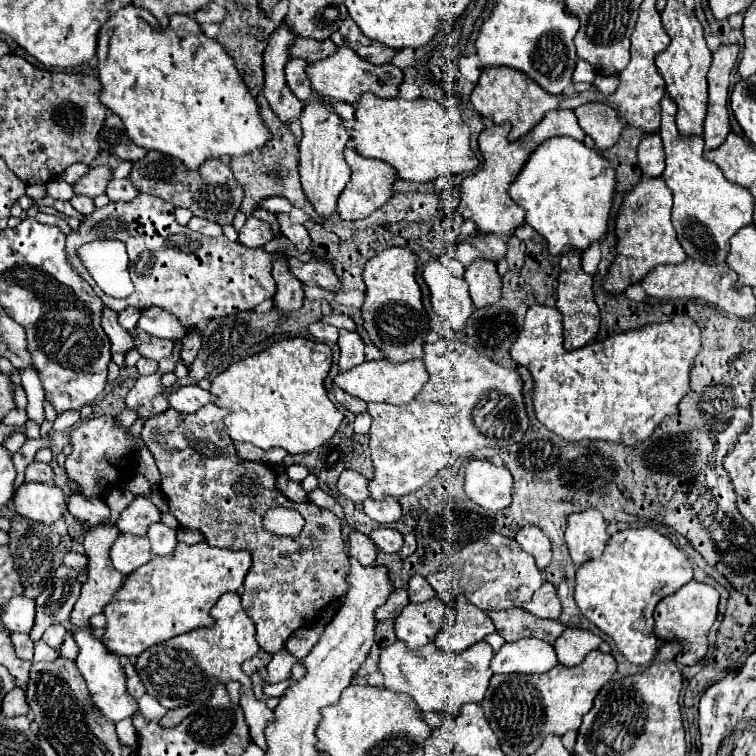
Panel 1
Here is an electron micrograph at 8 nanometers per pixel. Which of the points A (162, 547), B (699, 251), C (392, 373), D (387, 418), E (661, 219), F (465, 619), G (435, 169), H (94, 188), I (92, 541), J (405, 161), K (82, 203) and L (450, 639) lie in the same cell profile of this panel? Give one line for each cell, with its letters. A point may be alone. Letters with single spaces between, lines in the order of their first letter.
A
B
C
D
E
F L
G J
H
I
K

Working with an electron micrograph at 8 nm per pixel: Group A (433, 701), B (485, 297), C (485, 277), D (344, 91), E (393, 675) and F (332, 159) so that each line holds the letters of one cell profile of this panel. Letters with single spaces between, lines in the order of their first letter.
A E
B C
D
F

